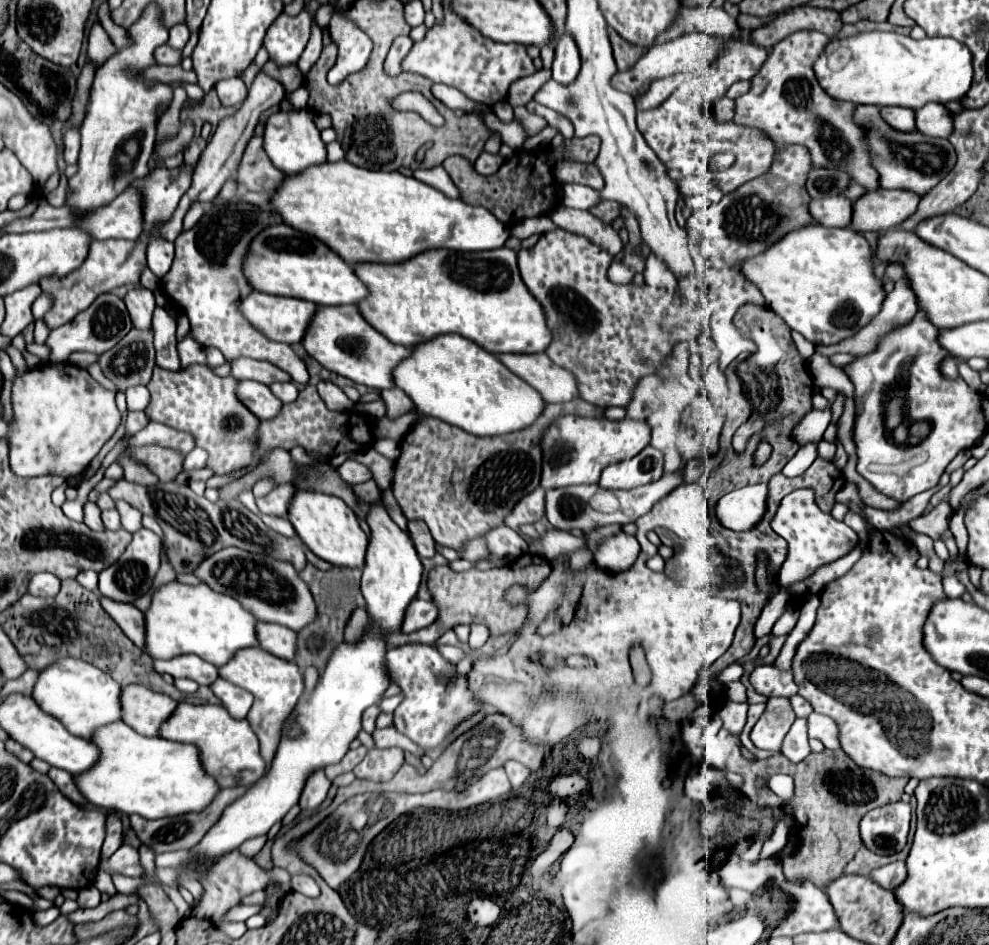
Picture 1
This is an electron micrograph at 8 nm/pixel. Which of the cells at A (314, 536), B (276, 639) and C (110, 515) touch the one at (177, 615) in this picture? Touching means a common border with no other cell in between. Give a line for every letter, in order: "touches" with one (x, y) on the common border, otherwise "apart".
A: apart
B: touches (256, 633)
C: apart

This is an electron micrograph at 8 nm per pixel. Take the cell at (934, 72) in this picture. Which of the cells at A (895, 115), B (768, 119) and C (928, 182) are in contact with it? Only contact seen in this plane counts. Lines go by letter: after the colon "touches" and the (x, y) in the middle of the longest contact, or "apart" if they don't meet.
A: touches (899, 106)
B: touches (819, 81)
C: touches (869, 104)

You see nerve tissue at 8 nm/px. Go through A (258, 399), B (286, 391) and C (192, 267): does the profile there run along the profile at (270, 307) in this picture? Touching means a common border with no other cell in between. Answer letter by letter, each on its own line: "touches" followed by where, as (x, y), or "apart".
A: apart
B: apart
C: touches (256, 326)

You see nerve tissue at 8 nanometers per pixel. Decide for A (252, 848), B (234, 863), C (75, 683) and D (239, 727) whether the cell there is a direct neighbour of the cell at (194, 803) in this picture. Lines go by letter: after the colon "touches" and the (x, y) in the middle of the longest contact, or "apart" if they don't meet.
A: apart
B: apart
C: touches (105, 725)
D: touches (200, 755)

